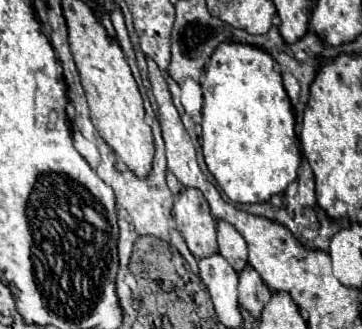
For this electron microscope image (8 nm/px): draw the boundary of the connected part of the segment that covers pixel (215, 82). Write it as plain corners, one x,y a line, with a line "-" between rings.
225,41
209,57
203,87
203,123
201,123
201,147
207,169
213,173
217,183
223,187
233,203
263,203
273,195
287,189
291,181
297,179
297,169
301,163
301,151
295,133
295,115
291,99
285,91
283,77
275,69
275,59
261,47
249,43

